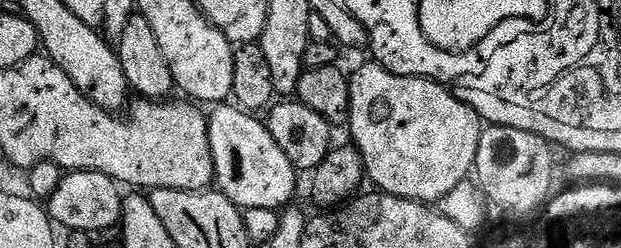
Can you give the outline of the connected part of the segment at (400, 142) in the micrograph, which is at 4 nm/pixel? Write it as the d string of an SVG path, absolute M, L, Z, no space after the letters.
M367 60L367 63L365 63L355 75L353 73L350 75L349 81L351 83L351 116L349 119L349 127L351 126L352 138L350 141L363 157L366 177L369 179L370 184L372 182L372 184L375 185L372 187L374 187L376 191L384 194L392 194L398 198L408 198L414 202L435 204L443 199L446 194L453 192L453 188L457 188L462 182L468 181L469 175L475 168L478 142L481 140L485 129L479 114L473 108L469 108L469 104L465 104L461 100L454 98L446 85L432 82L429 78L406 78L405 76L397 76L374 60Z

